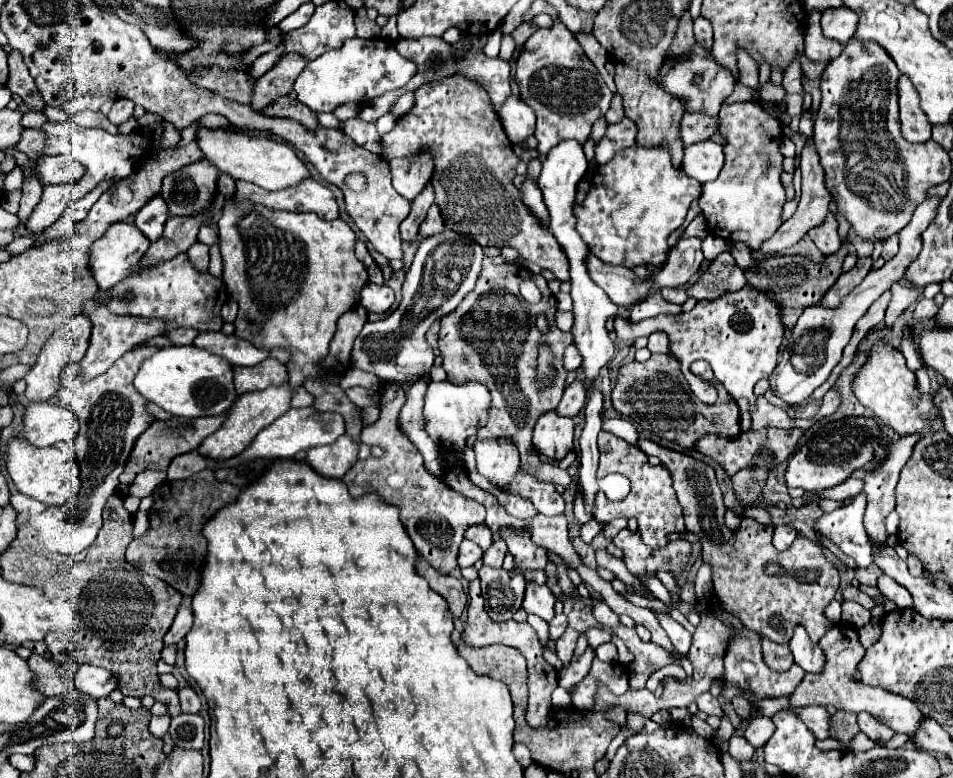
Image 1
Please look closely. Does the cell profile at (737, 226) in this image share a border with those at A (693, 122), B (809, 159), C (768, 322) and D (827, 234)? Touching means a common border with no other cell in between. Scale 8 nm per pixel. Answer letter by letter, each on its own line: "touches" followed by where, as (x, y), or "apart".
A: touches (719, 123)
B: touches (771, 235)
C: apart
D: apart

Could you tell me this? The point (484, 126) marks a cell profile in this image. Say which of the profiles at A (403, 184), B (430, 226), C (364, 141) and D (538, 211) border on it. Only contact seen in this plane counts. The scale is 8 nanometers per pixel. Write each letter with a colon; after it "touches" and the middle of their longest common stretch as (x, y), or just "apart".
A: touches (419, 153)
B: touches (440, 213)
C: touches (381, 146)
D: touches (530, 212)

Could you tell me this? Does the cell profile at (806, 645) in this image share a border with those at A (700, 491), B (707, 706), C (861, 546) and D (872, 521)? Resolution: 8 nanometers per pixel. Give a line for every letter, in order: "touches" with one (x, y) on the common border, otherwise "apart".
A: touches (805, 630)
B: apart
C: apart
D: apart

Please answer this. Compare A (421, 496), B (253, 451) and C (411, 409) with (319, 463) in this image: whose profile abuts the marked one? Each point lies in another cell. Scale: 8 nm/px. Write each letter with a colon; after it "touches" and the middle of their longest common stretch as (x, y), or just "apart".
A: touches (348, 469)
B: touches (326, 444)
C: apart

